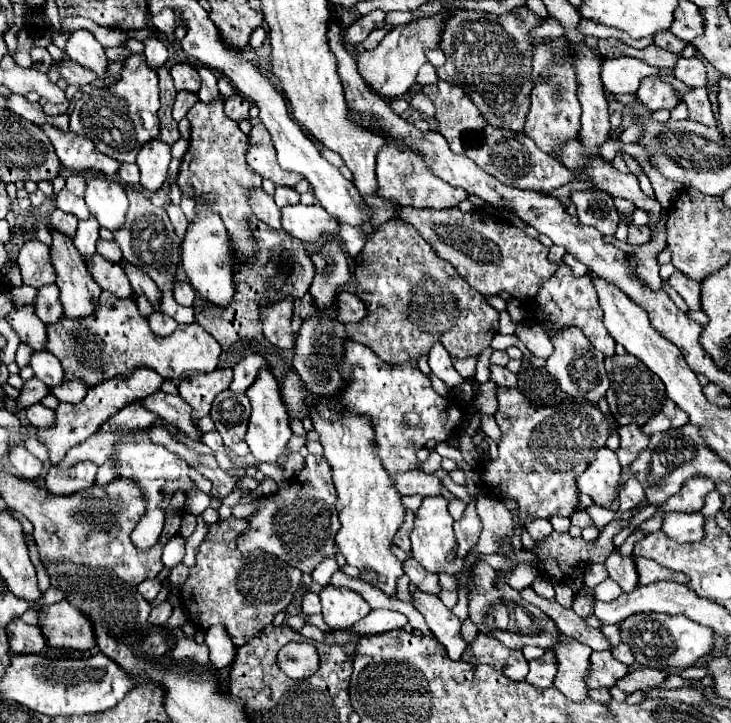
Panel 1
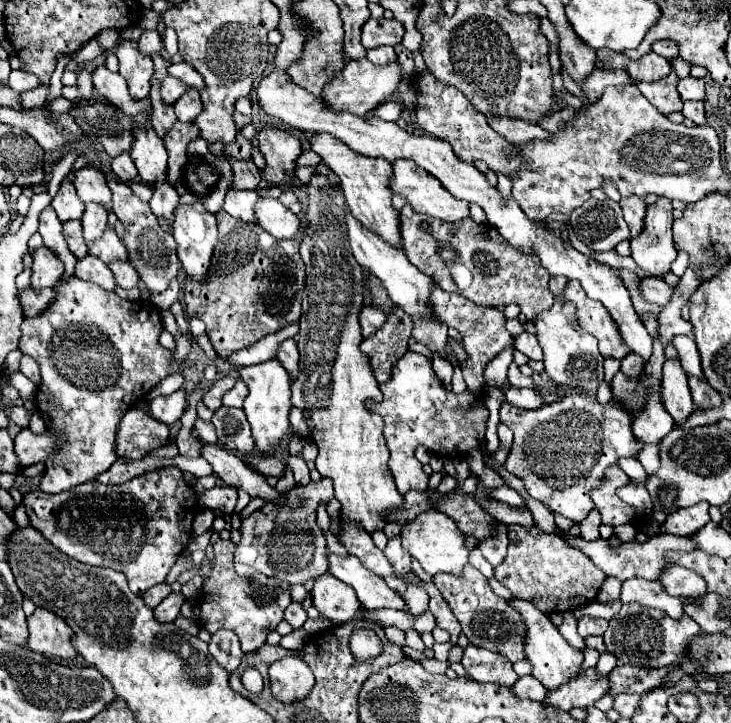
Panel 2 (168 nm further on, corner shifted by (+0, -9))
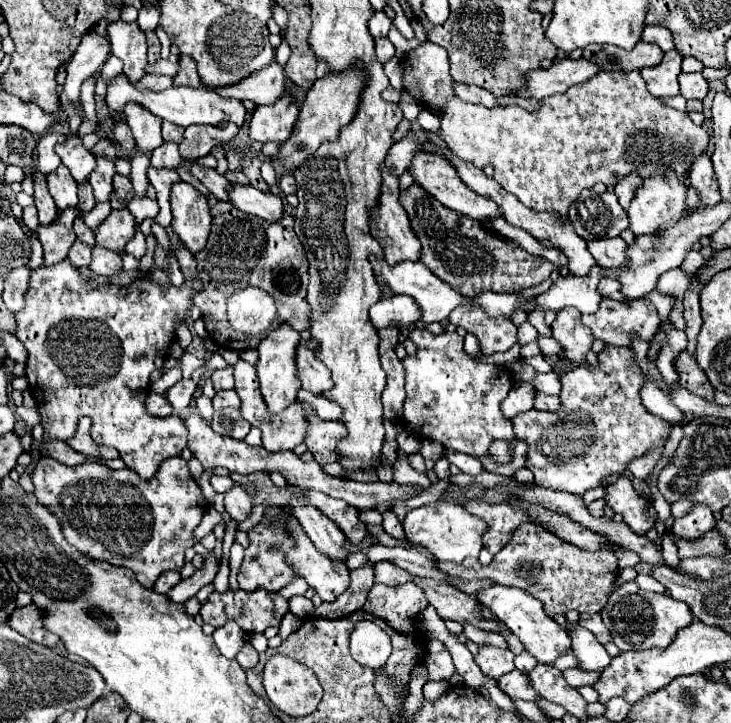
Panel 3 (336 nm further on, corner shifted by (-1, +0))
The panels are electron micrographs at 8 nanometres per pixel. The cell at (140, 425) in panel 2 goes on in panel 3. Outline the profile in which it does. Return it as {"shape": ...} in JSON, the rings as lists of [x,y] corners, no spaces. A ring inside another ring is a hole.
{"shape":[[[149,392],[147,400],[145,400],[145,410],[157,418],[165,418],[173,412],[173,408],[169,408],[169,404],[165,404],[165,394],[153,394],[153,392]]]}

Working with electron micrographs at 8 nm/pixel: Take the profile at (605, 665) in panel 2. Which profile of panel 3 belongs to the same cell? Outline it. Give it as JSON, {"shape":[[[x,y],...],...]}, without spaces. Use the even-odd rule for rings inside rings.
{"shape":[[[569,668],[563,672],[565,680],[569,686],[573,688],[581,688],[581,686],[593,686],[597,680],[599,680],[599,672],[587,672],[587,670],[581,670],[581,668]]]}

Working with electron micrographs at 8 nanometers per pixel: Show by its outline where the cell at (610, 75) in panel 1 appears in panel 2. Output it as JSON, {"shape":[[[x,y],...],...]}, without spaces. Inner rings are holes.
{"shape":[[[594,69],[582,83],[580,83],[580,89],[582,93],[586,95],[586,99],[590,103],[594,103],[600,93],[610,87],[610,85],[628,85],[632,83],[630,77],[624,73],[624,71],[604,71],[604,69]]]}

